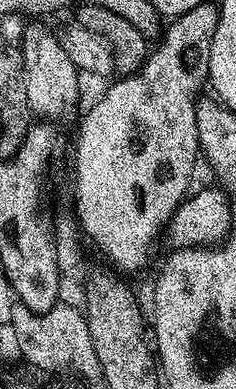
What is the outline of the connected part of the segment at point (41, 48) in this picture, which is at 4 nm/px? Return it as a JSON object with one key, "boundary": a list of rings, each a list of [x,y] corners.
{"boundary":[[[31,20],[23,30],[23,42],[21,41],[21,53],[23,56],[23,69],[21,71],[21,81],[23,91],[27,97],[27,108],[32,115],[43,120],[56,120],[55,118],[67,118],[75,110],[75,105],[79,102],[79,78],[81,71],[69,60],[69,52],[65,52],[62,41],[57,34],[54,34],[47,26],[42,26],[42,21]]]}

